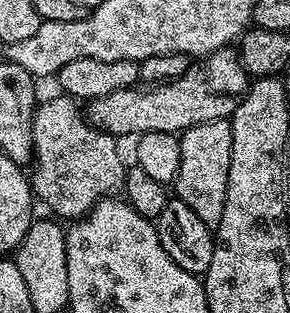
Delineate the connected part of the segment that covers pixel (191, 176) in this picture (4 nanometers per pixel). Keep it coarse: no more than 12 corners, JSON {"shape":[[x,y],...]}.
{"shape":[[229,120],[178,137],[172,182],[211,231],[224,215],[232,159]]}

